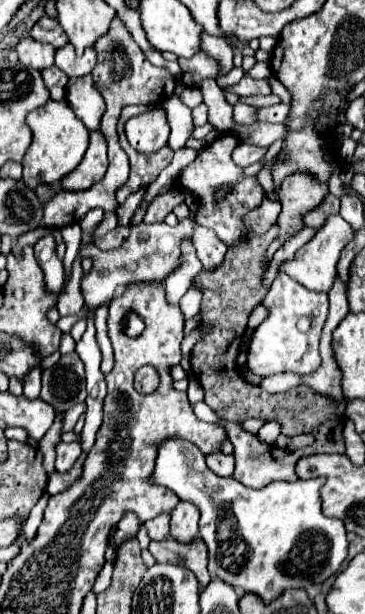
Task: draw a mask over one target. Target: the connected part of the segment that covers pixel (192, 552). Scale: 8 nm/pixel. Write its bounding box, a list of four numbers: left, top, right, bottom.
[150,538,212,588]

